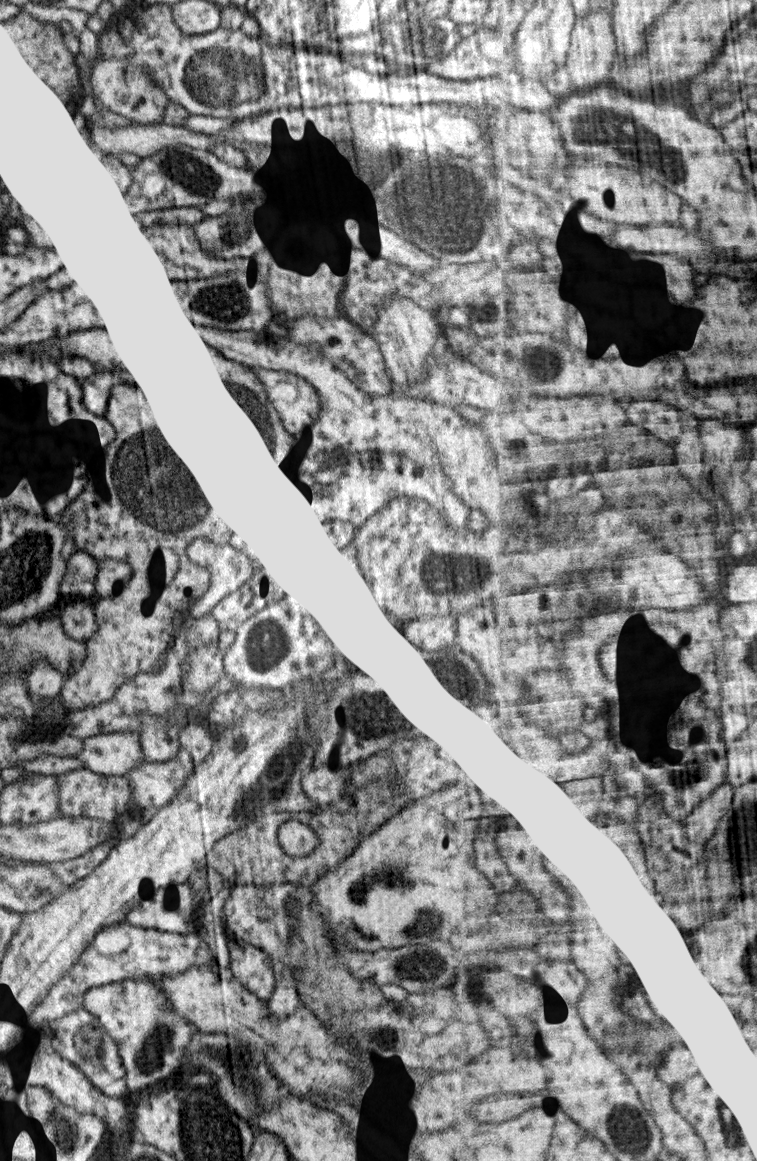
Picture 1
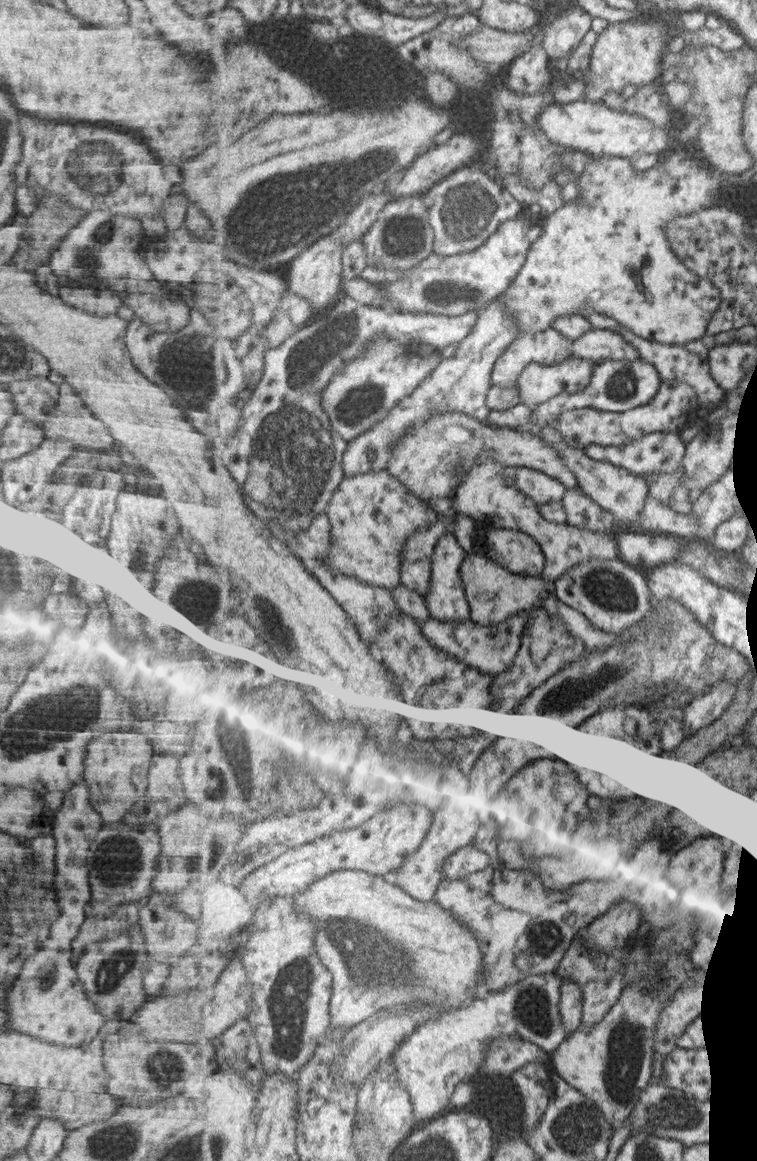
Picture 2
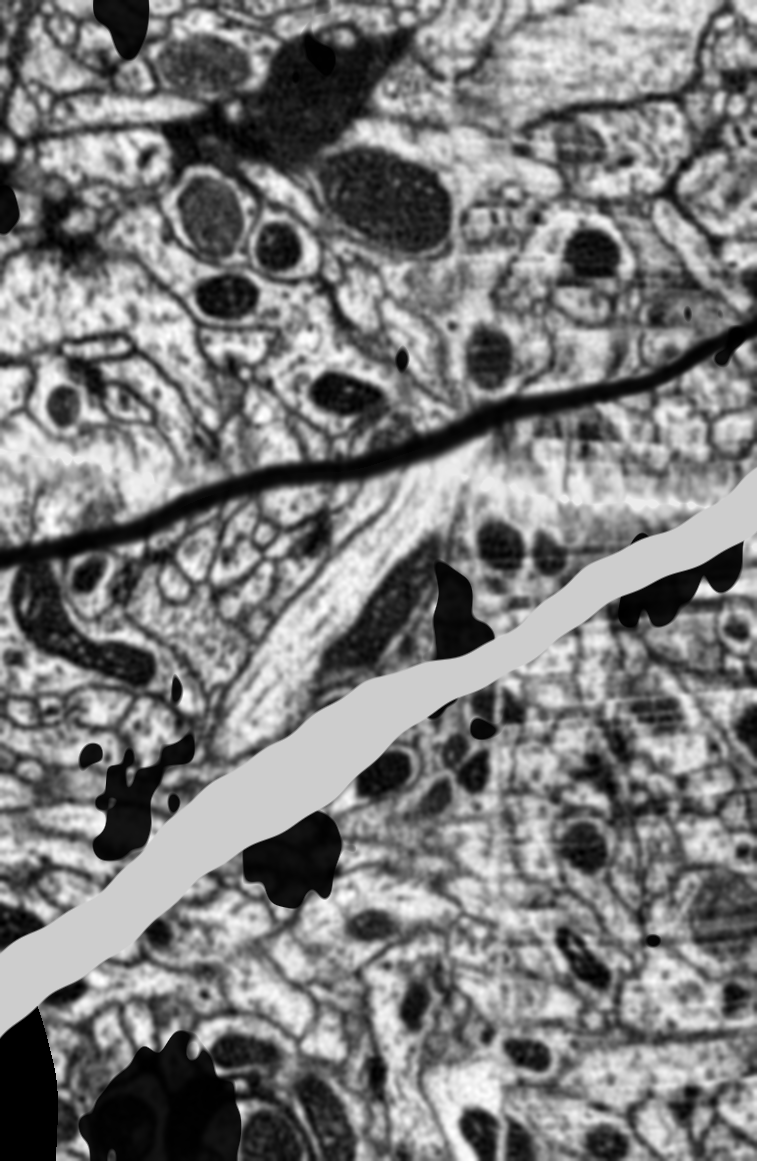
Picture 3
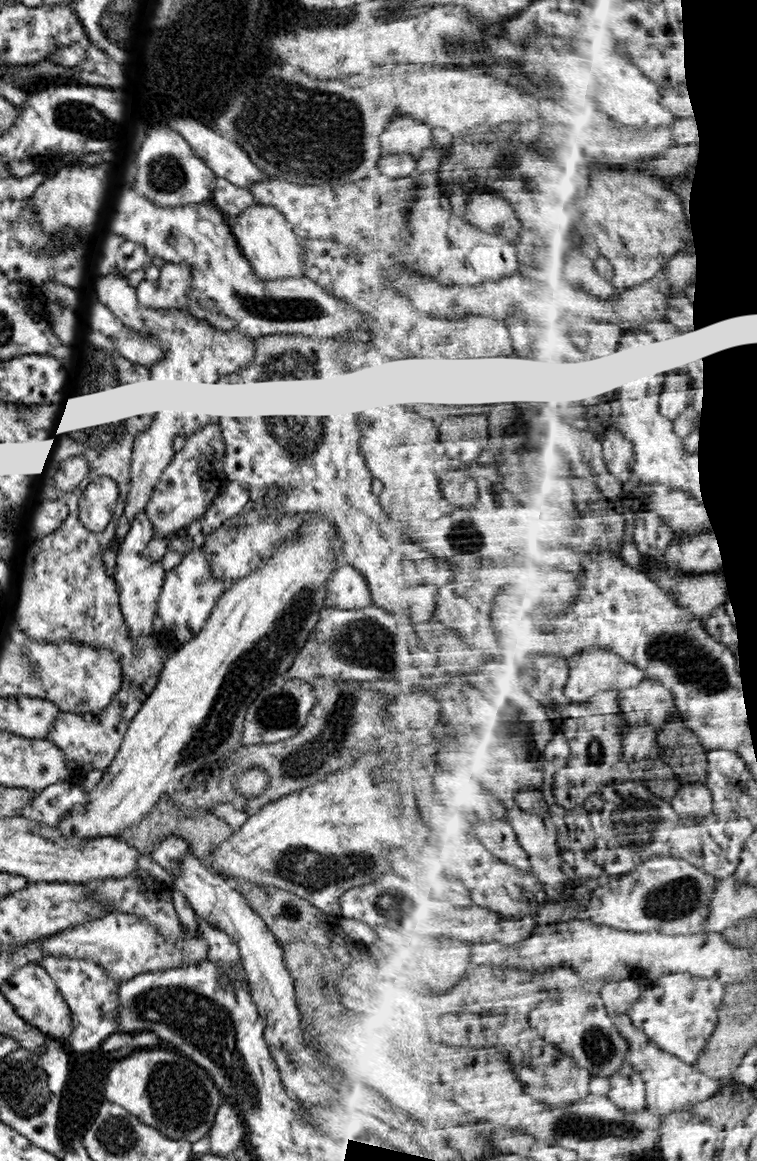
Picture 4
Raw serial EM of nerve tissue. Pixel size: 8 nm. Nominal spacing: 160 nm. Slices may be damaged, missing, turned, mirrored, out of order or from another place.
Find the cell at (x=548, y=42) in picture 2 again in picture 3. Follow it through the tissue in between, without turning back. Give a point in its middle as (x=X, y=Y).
(x=99, y=47)

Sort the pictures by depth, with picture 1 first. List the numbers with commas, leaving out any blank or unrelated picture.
1, 4, 3, 2

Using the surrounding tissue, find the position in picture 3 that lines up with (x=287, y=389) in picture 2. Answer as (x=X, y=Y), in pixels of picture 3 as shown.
(x=395, y=381)

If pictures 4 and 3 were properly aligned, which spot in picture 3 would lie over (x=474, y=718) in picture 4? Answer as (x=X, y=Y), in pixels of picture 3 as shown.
(x=562, y=772)

